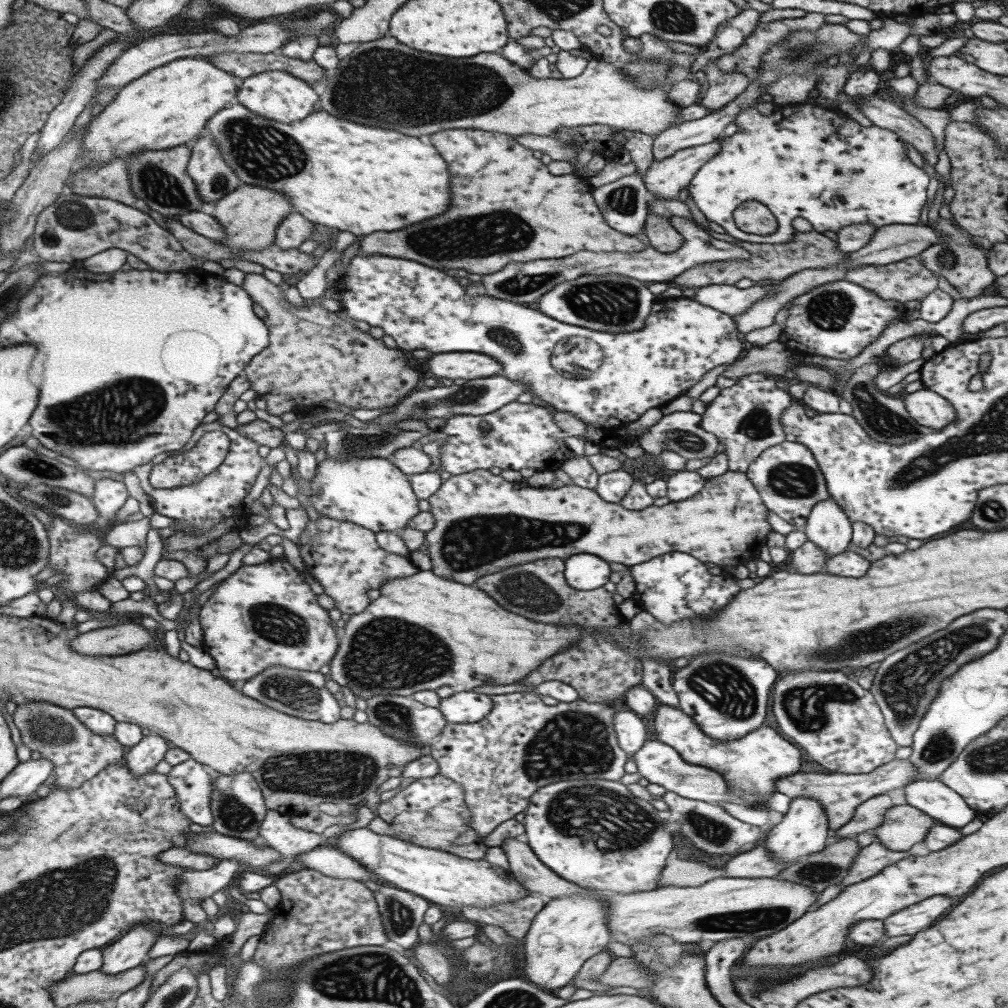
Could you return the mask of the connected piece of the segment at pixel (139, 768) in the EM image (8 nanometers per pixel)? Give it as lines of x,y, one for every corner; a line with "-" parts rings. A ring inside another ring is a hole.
156,733
144,736
138,744
126,749
124,764
134,775
144,775
154,771
156,764
164,759
168,750
166,741

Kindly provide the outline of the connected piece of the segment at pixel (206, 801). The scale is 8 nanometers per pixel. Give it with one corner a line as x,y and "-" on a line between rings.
190,757
175,765
168,773
178,803
190,821
200,826
211,826
214,815
210,808
210,798
214,792
214,778
206,772
206,766

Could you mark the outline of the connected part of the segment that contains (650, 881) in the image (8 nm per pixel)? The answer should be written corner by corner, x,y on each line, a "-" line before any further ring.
606,779
563,780
538,788
524,809
523,839
549,870
584,889
602,893
638,893
659,886
663,868
674,848
673,831
651,801
640,799
620,781

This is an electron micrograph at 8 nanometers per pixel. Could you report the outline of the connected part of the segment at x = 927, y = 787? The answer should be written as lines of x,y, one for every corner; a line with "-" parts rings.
938,779
910,781
904,787
907,804
940,824
960,829
979,814
968,806
962,795

